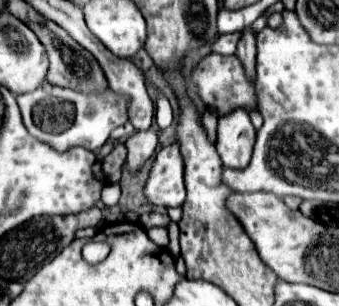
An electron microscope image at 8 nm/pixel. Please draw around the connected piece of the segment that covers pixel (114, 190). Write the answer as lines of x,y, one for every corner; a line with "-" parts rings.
109,182
108,185
102,190
101,200
107,207
111,207
118,203
120,196
121,187
119,183

